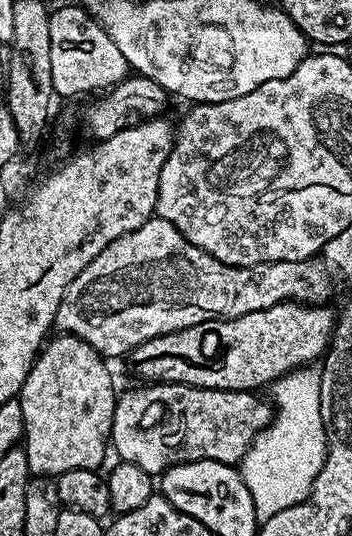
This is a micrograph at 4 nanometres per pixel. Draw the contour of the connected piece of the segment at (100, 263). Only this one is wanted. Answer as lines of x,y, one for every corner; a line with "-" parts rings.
155,215
136,227
136,231
120,235
120,239
108,243
108,247
104,247
104,251
100,251
100,255
96,255
92,263
88,263
88,267
84,267
84,271
72,279
68,291
64,291
64,299
60,299
54,329
59,334
82,339
107,359
125,358
148,339
180,331
196,323
231,321
240,315
252,315
252,311
264,311
285,301
326,305
330,297
330,284
326,266
318,259
277,261
248,267
225,265
200,251
200,247
188,243
188,239
184,239
176,227
172,227
172,223

